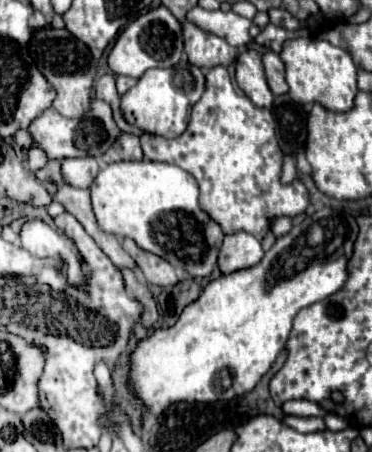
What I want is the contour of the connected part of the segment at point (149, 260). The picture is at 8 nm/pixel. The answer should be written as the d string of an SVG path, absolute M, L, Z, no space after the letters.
M123 239L123 249L133 257L133 261L139 265L139 269L143 271L145 279L151 285L169 287L169 285L177 285L179 283L179 277L177 277L175 269L165 259L139 249L133 239Z

